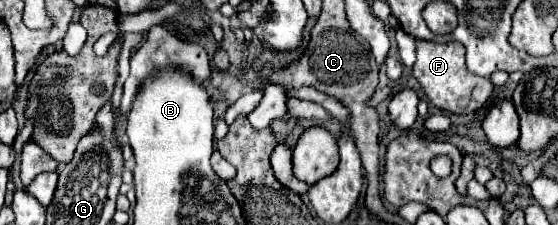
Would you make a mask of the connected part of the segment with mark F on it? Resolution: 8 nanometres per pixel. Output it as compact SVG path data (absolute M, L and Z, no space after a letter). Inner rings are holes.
M416 41L416 63L414 77L422 85L426 97L444 111L450 113L474 113L478 111L492 95L494 85L486 77L478 77L468 71L464 63L464 47L456 41L452 43L432 43L432 41Z

